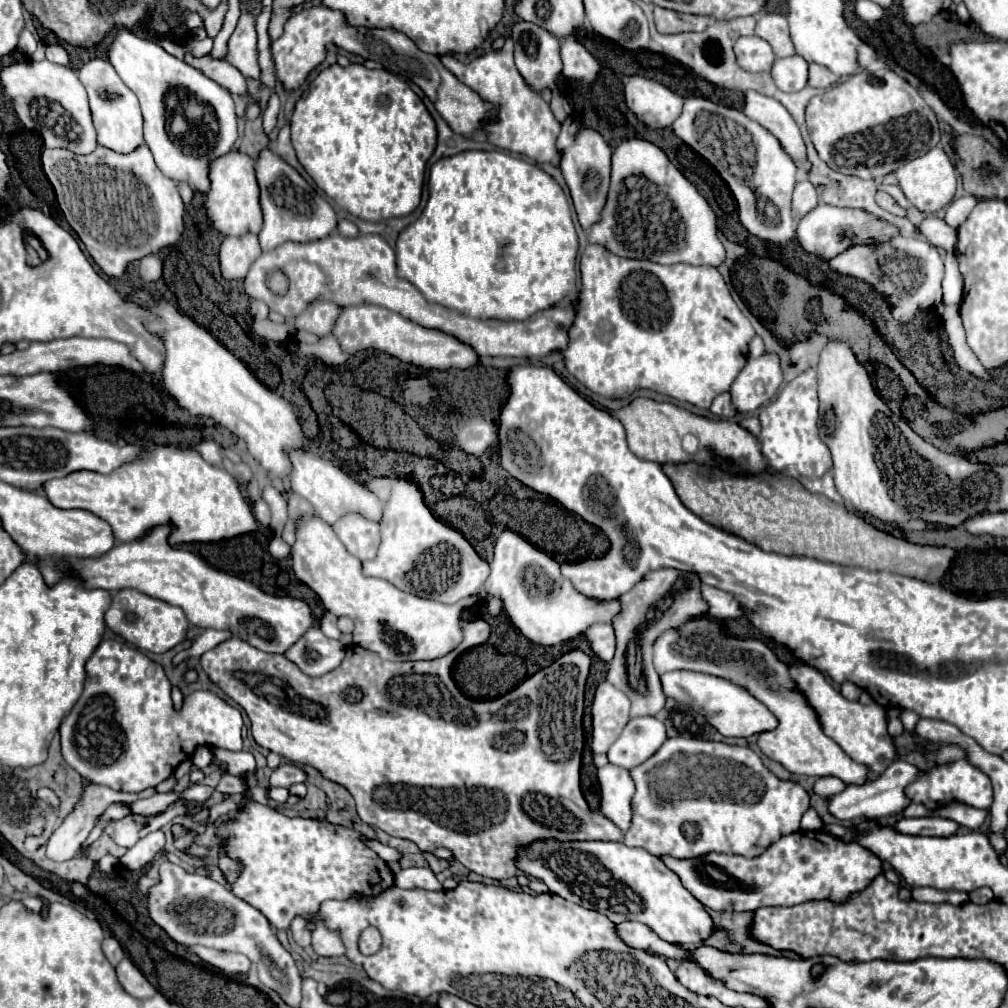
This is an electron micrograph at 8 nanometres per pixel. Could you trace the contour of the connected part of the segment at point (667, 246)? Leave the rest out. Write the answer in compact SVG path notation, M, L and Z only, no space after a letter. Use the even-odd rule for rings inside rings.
M628 139L616 147L612 155L612 185L608 193L608 203L604 207L602 221L592 225L588 231L588 243L600 243L620 257L650 259L660 265L686 263L720 267L726 259L726 251L716 233L718 229L714 211L696 191L696 187L668 161L666 153L660 147L642 139Z

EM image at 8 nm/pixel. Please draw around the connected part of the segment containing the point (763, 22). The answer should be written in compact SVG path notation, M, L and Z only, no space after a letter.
M762 13L756 23L756 35L770 43L776 57L790 57L796 53L788 35L788 21L780 13Z

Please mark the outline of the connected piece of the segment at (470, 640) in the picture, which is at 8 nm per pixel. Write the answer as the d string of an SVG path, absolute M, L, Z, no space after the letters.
M478 619L478 621L470 621L470 623L462 623L462 629L464 629L464 641L460 643L460 647L466 651L470 647L478 647L482 645L488 635L490 635L490 627L486 621Z

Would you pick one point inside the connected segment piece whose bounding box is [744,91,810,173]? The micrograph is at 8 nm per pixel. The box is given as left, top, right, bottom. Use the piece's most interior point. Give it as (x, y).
(771, 114)

